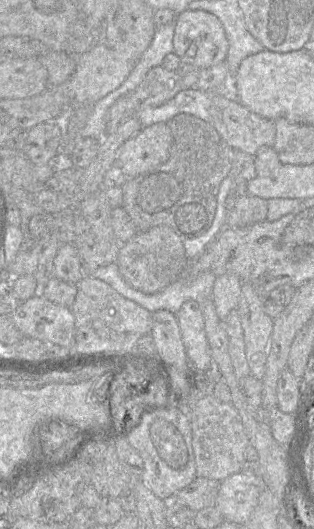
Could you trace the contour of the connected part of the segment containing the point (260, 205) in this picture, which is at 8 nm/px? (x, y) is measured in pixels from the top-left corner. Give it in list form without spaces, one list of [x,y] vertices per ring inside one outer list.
[[[231,173],[235,177],[237,199],[235,207],[226,214],[226,226],[240,228],[265,221],[268,212],[266,199],[250,195],[248,183],[239,173]]]

